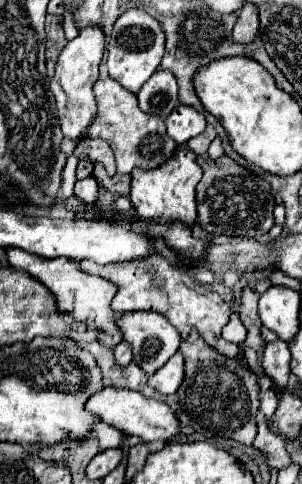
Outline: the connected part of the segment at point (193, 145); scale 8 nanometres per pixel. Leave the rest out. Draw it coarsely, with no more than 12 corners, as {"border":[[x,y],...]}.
{"border":[[213,126],[191,138],[187,148],[193,154],[205,154],[215,134]]}

